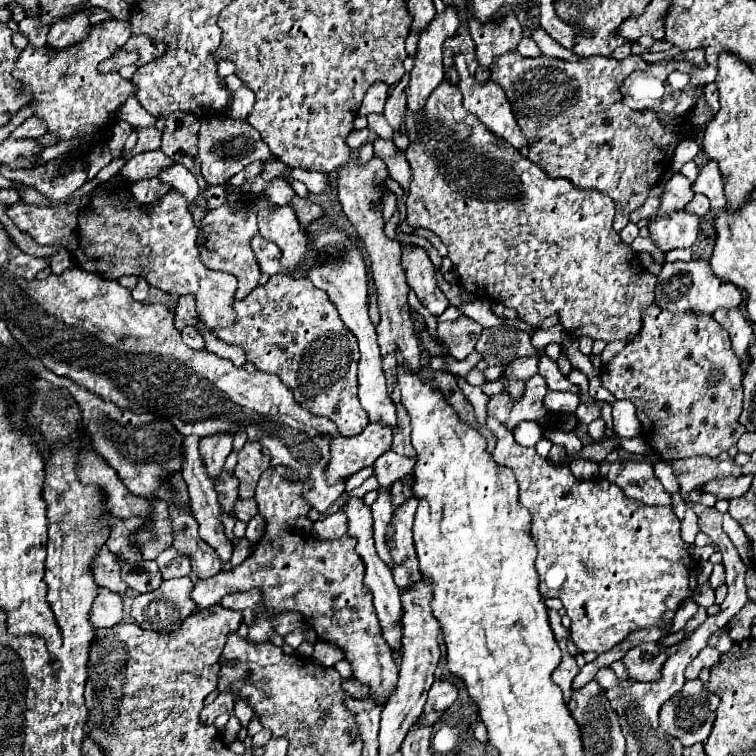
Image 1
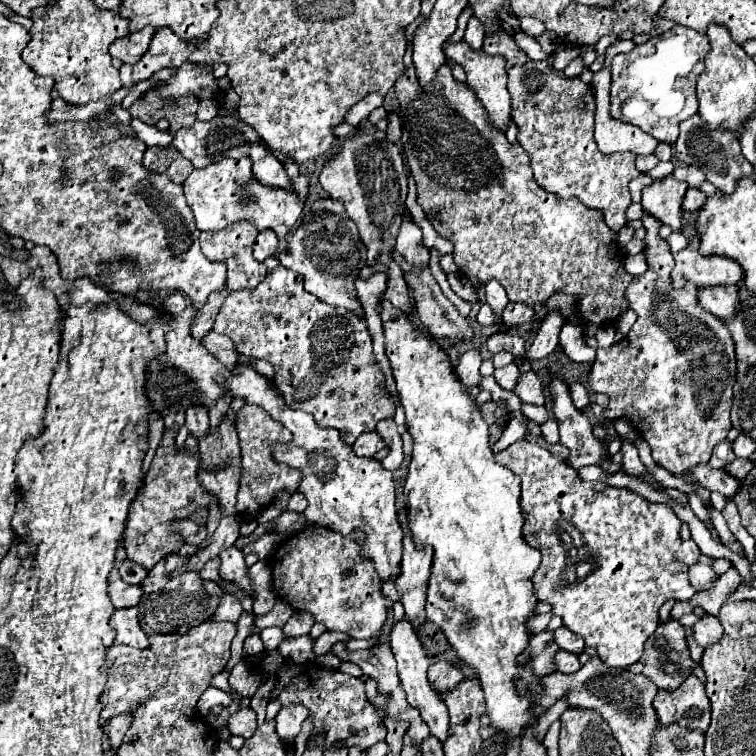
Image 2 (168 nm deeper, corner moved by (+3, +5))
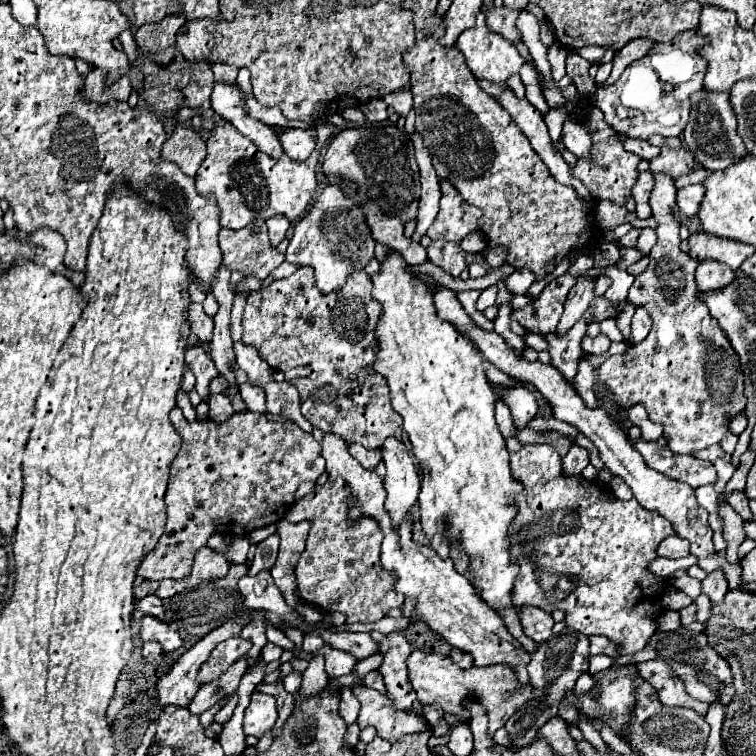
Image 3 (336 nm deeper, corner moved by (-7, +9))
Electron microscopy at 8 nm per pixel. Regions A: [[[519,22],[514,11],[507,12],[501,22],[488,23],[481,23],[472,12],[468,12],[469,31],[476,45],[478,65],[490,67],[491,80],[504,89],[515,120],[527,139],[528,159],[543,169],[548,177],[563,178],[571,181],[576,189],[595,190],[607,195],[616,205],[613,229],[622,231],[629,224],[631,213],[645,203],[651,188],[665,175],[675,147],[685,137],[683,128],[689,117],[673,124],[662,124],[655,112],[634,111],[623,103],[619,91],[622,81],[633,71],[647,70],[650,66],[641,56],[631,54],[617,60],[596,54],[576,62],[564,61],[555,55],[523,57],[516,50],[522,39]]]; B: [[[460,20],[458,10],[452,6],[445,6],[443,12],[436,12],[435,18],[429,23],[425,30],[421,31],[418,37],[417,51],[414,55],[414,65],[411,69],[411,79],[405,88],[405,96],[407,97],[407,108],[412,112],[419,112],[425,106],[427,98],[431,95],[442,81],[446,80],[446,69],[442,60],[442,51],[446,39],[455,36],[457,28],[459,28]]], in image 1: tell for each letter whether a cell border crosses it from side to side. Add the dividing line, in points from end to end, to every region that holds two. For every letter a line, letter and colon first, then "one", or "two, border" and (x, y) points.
A: two, border (516, 50), (504, 52), (491, 66)
B: one

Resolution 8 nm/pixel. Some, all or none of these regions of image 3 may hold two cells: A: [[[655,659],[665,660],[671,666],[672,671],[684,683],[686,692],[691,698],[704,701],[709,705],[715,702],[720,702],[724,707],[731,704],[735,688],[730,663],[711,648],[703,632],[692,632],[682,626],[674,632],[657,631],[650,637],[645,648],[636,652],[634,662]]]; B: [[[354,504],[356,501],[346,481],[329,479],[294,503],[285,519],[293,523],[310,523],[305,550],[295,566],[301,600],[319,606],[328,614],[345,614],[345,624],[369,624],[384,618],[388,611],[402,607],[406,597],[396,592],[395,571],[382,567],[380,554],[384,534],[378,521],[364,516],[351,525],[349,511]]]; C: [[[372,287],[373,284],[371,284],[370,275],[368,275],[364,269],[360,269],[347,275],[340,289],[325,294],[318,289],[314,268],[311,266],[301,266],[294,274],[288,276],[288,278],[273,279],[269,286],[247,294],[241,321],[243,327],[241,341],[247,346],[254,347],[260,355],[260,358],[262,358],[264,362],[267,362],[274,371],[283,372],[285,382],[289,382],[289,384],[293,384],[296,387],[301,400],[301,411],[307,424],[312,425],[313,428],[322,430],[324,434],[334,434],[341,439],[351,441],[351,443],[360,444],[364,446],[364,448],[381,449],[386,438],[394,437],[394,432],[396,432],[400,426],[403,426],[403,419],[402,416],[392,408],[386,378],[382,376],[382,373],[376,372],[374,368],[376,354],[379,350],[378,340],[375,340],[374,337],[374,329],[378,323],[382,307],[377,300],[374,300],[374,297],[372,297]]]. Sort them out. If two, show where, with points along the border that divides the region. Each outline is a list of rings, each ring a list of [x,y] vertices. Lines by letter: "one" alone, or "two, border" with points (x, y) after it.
A: one
B: one
C: one

